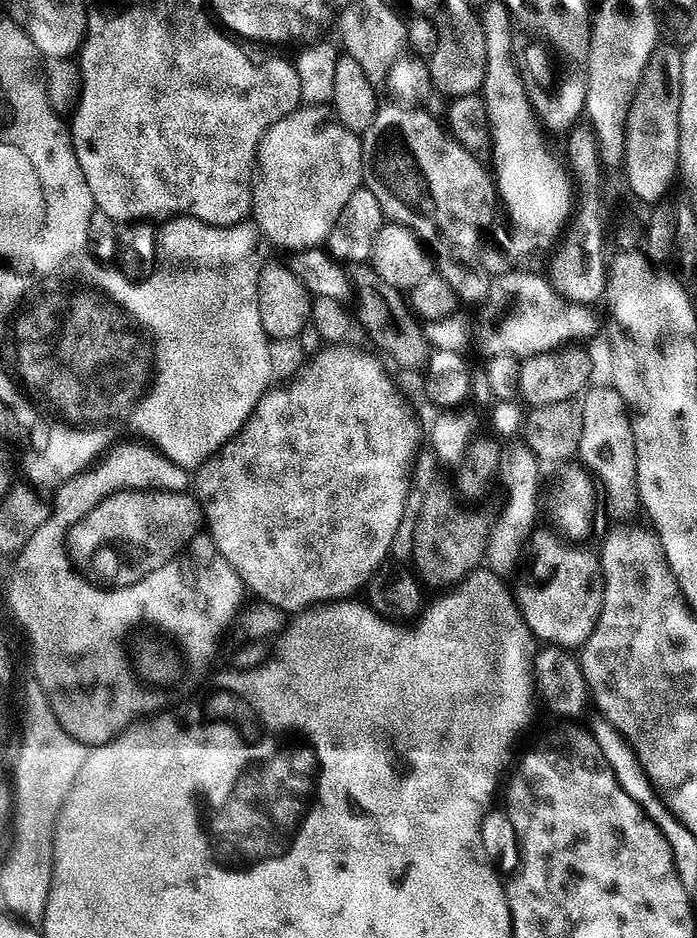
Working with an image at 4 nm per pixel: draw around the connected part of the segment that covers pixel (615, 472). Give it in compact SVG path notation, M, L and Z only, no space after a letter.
M615 386L607 387L589 387L583 393L580 404L582 438L578 460L592 473L603 496L602 508L608 511L610 519L616 520L612 522L628 522L635 512L641 511L638 494L638 450L628 403L624 401L622 394L618 394Z

